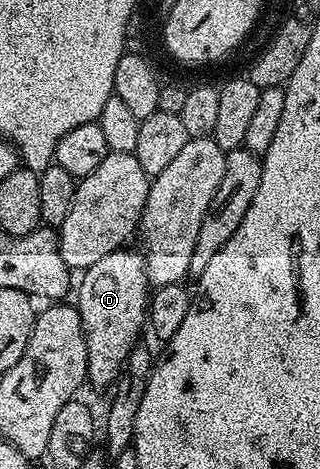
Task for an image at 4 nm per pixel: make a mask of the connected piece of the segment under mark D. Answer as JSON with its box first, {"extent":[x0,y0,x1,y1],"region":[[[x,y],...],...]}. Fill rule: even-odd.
{"extent":[76,248,152,387],"region":[[[123,248],[121,250],[113,250],[108,252],[108,256],[104,256],[101,260],[96,260],[96,264],[92,264],[88,269],[81,271],[80,278],[82,278],[82,283],[77,283],[76,294],[78,290],[78,299],[76,299],[76,305],[78,307],[78,315],[82,321],[82,331],[86,337],[86,377],[88,379],[89,385],[94,386],[106,386],[109,387],[111,384],[118,381],[125,365],[128,360],[128,356],[132,352],[132,348],[139,345],[140,338],[138,338],[138,333],[141,332],[142,326],[147,325],[147,307],[150,305],[150,297],[152,295],[152,287],[148,276],[146,275],[146,259],[141,253],[138,254],[131,248]]]}

